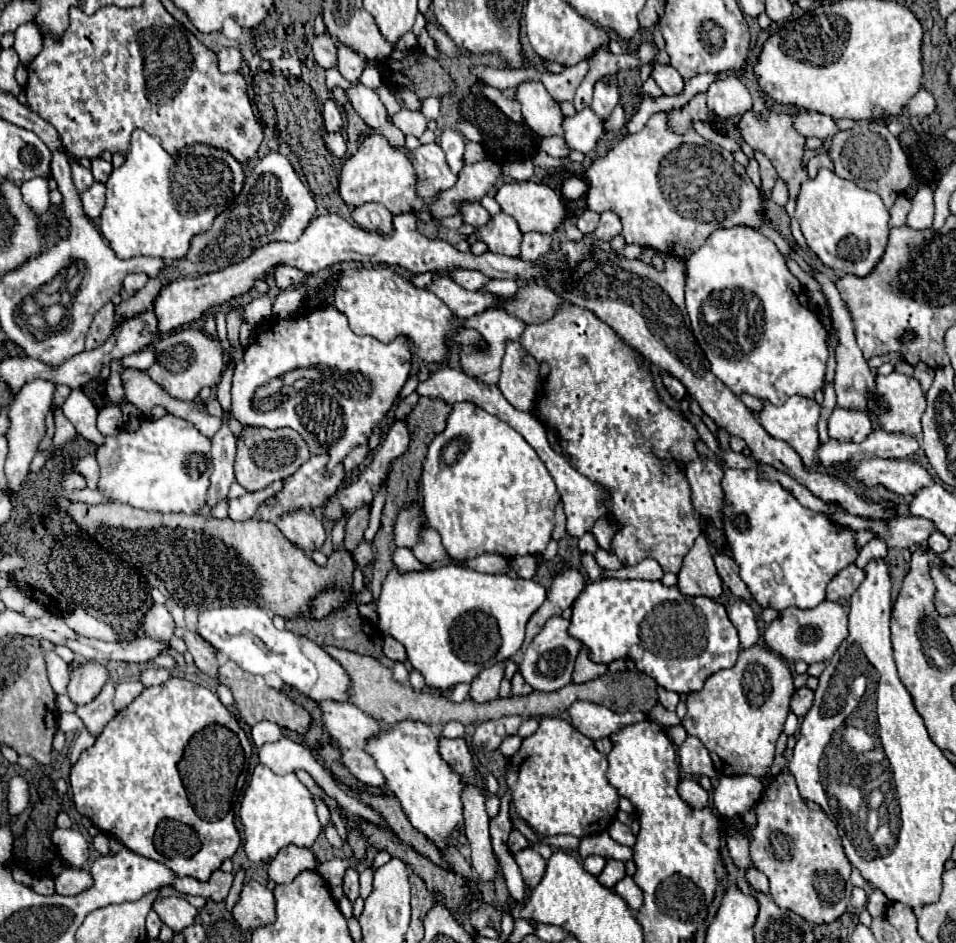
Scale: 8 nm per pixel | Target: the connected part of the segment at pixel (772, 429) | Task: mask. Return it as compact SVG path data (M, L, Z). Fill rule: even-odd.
M790 396L782 406L764 404L764 410L758 414L758 420L772 438L784 440L790 448L794 448L796 454L802 458L802 464L806 468L816 468L818 466L818 454L816 452L820 446L820 442L818 442L820 412L822 412L822 406L816 400L808 400L802 396Z

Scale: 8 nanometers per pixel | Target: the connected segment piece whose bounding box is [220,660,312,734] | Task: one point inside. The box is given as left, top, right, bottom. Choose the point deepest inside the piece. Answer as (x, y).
(256, 701)

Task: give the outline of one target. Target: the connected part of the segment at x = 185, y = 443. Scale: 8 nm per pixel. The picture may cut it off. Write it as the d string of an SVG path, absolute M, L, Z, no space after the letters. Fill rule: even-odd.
M166 414L158 420L142 418L136 430L124 426L118 434L104 436L104 444L96 446L94 458L100 464L96 488L110 500L140 510L184 514L198 514L206 506L212 474L210 438L206 438L190 420L174 414Z

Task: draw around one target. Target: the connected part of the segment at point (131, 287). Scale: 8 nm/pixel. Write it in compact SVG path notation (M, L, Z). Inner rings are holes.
M128 274L128 276L124 278L124 290L126 290L128 294L132 294L132 292L140 290L146 282L148 282L148 274Z

